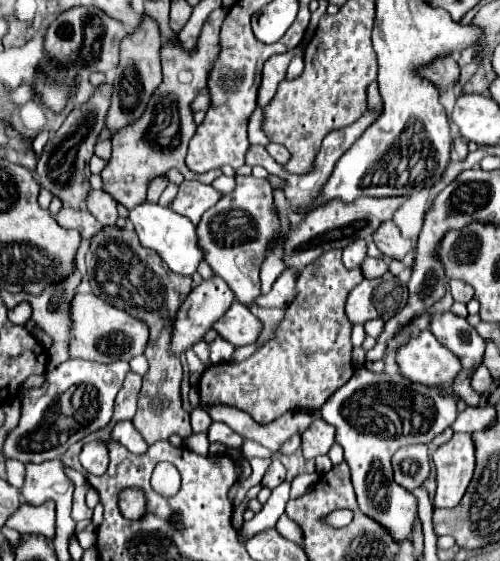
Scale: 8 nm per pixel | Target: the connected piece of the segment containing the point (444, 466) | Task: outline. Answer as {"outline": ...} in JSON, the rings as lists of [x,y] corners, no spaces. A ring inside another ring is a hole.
{"outline":[[[455,434],[447,444],[433,452],[437,468],[437,508],[455,508],[473,476],[475,446],[469,434]]]}

